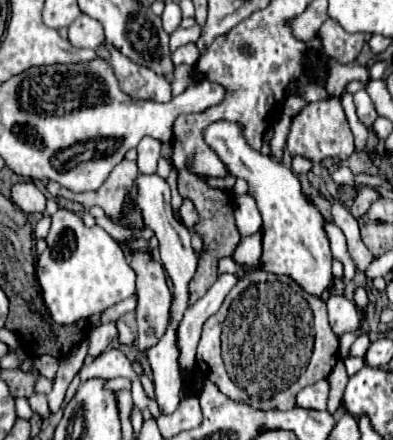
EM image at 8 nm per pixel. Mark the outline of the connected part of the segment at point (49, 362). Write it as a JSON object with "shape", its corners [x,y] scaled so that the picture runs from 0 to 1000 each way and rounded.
{"shape":[[[97,809],[87,814],[87,832],[92,832],[92,841],[97,841],[104,855],[132,864],[148,841],[148,818],[127,814],[127,809]]]}

